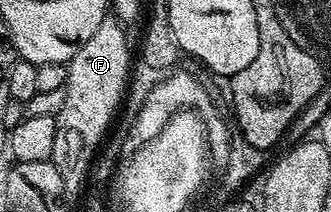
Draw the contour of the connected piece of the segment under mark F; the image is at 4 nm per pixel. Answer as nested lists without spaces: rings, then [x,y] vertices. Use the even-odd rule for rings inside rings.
[[[107,16],[103,24],[95,28],[91,40],[87,40],[67,64],[65,99],[63,108],[59,108],[55,116],[55,148],[51,159],[59,176],[63,176],[66,191],[74,192],[84,184],[89,165],[97,154],[97,145],[104,140],[117,110],[119,114],[122,109],[131,73],[129,38],[125,30],[116,17]]]

